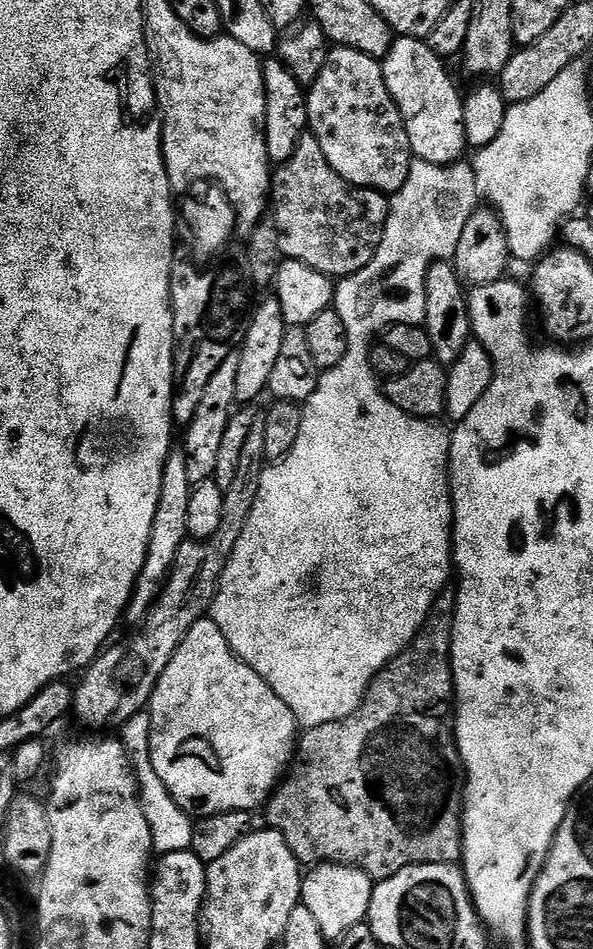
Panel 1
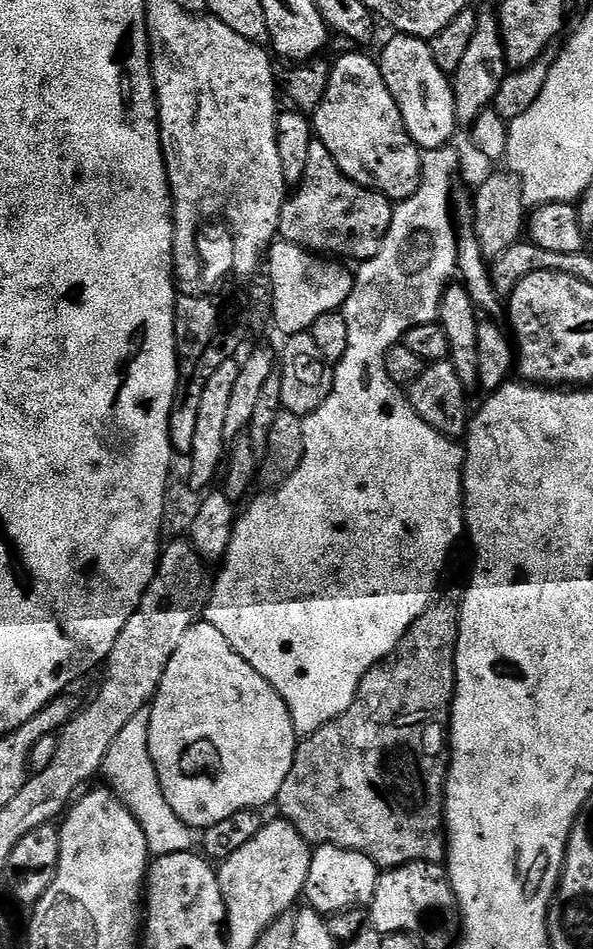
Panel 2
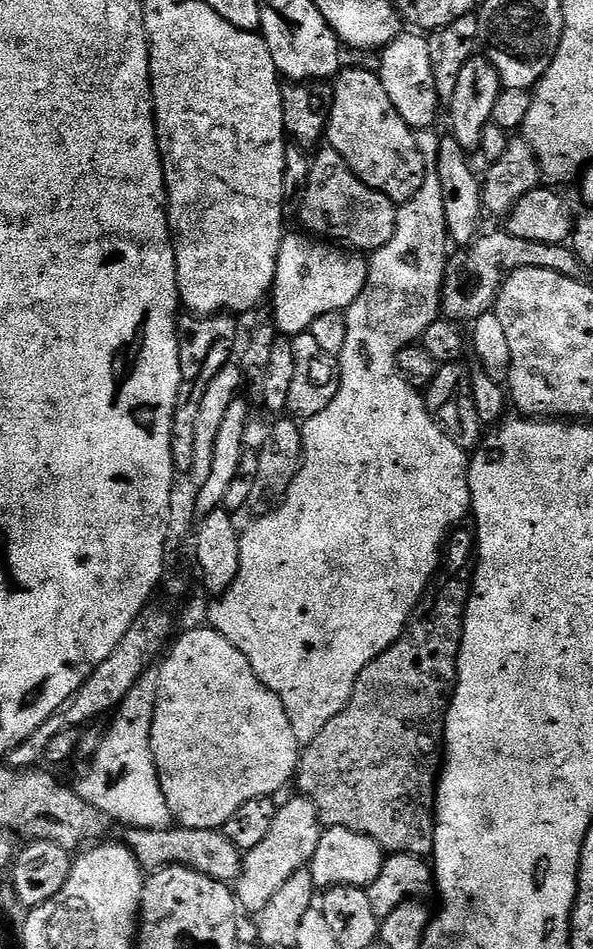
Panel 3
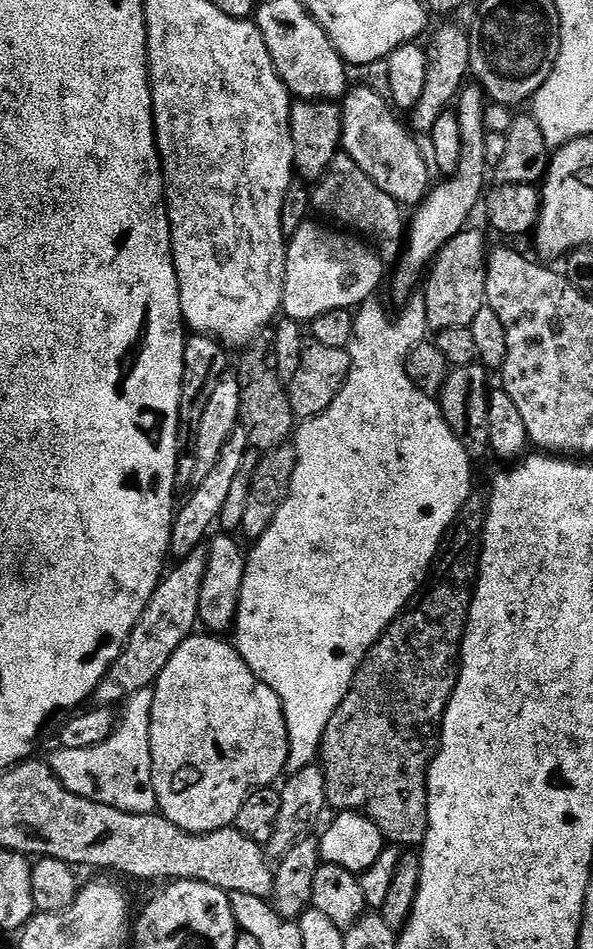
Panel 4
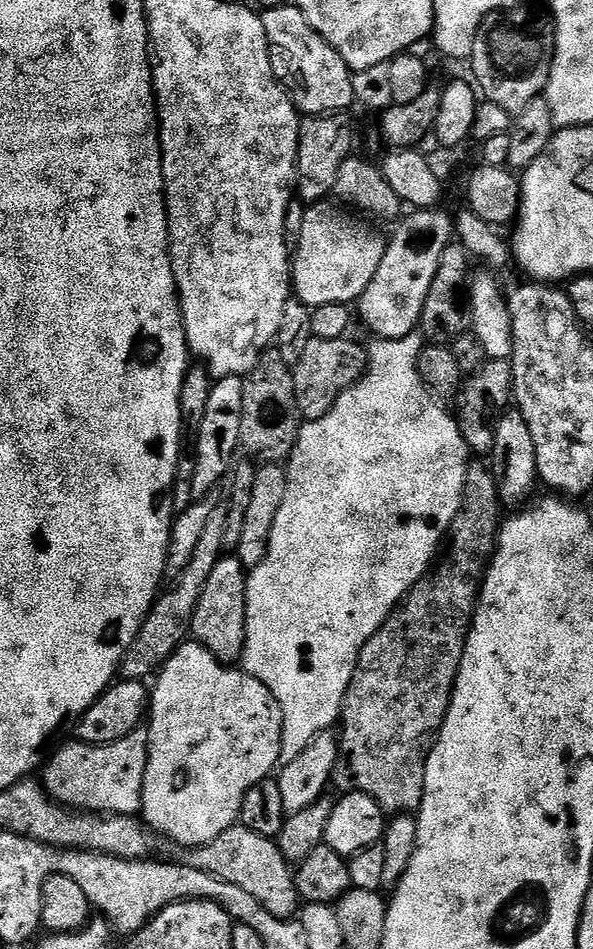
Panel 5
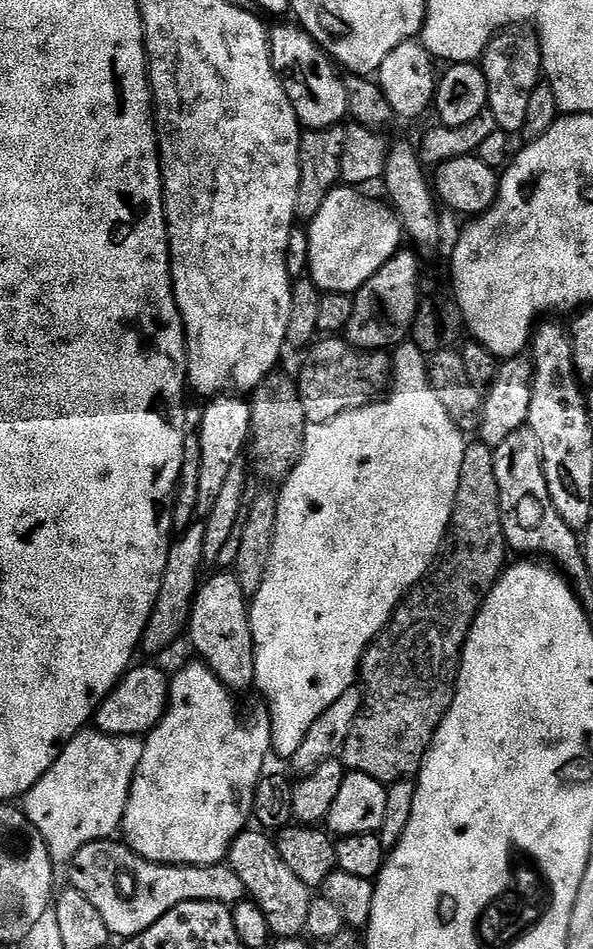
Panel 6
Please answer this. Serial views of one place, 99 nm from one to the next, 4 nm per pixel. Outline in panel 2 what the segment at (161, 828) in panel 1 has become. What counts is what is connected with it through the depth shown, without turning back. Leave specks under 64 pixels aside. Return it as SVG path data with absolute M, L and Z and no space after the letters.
M147 711L134 714L130 722L126 722L122 734L114 738L114 746L110 746L110 754L106 754L102 776L109 780L111 791L120 797L121 802L134 814L134 818L142 826L146 834L149 853L153 857L165 856L166 854L178 854L179 852L191 852L192 829L174 809L170 802L166 802L166 794L162 794L160 779L156 773L154 762L150 758L150 746L148 745L148 731L150 730L150 718Z

